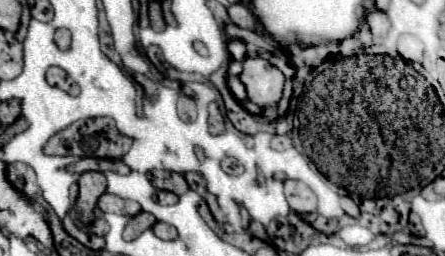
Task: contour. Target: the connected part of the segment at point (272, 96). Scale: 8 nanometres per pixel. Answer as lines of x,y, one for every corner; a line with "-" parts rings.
262,57
244,61
240,81
246,85
248,99
262,109
276,105
282,97
284,75

